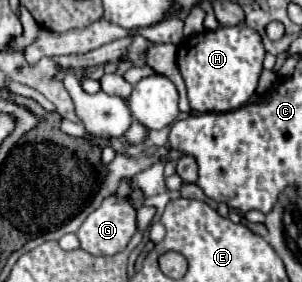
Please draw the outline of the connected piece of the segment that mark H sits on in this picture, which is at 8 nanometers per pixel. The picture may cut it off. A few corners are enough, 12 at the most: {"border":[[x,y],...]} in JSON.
{"border":[[249,26],[177,46],[195,112],[253,96],[265,48]]}

